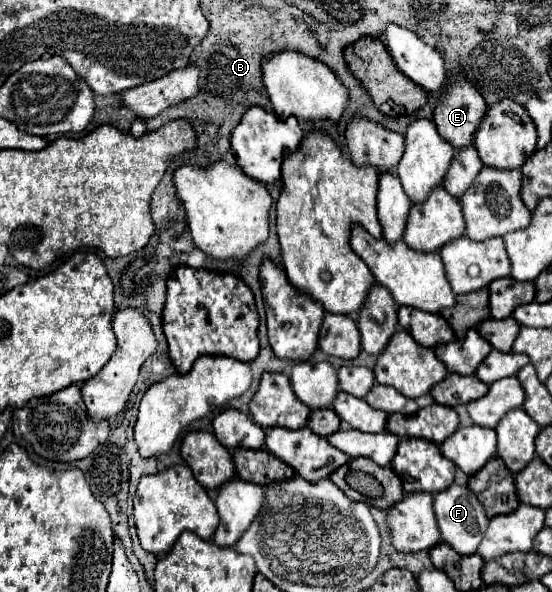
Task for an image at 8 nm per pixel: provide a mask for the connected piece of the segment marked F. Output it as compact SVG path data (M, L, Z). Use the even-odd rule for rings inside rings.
M451 484L451 488L447 488L443 492L437 492L433 496L433 506L435 506L437 526L441 530L443 542L447 542L461 556L475 554L481 540L483 540L483 532L487 530L487 524L489 524L489 518L485 516L485 510L483 510L481 502L477 500L477 496L469 488Z

